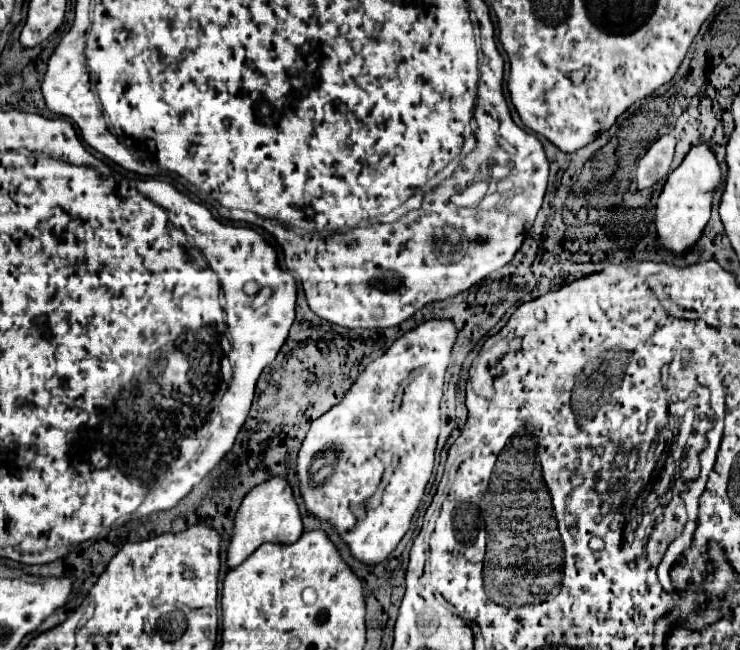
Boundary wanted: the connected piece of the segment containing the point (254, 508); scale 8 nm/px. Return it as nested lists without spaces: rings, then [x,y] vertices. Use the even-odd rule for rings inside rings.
[[[275,476],[275,478],[255,486],[241,502],[241,506],[235,514],[233,532],[231,532],[231,540],[227,546],[227,568],[231,570],[231,568],[239,566],[247,556],[251,556],[265,542],[293,544],[299,540],[301,534],[303,534],[301,514],[299,514],[297,502],[293,498],[291,486],[287,484],[285,478]]]

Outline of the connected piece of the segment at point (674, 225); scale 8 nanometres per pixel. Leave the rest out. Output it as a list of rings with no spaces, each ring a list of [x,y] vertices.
[[[697,144],[685,156],[683,164],[669,174],[663,192],[657,200],[655,212],[655,230],[657,230],[657,246],[669,250],[673,256],[683,256],[689,252],[703,234],[703,228],[709,222],[713,194],[721,180],[721,168],[717,164],[715,152],[707,144]]]

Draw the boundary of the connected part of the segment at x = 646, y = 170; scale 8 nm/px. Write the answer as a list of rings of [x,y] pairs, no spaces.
[[[661,136],[647,150],[647,154],[637,164],[637,188],[639,190],[655,186],[659,180],[663,180],[669,174],[673,150],[675,150],[673,136]]]

